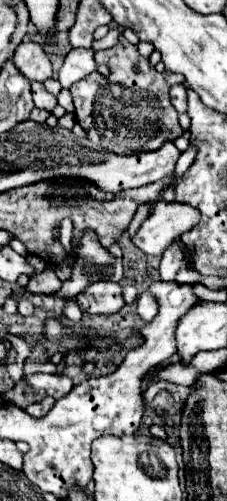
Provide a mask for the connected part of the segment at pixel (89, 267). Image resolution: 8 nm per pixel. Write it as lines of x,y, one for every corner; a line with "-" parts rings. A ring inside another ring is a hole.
86,230
76,244
76,262
69,281
63,282
60,296
74,298
86,284
94,282
120,282
122,280
122,258
112,256
92,230

